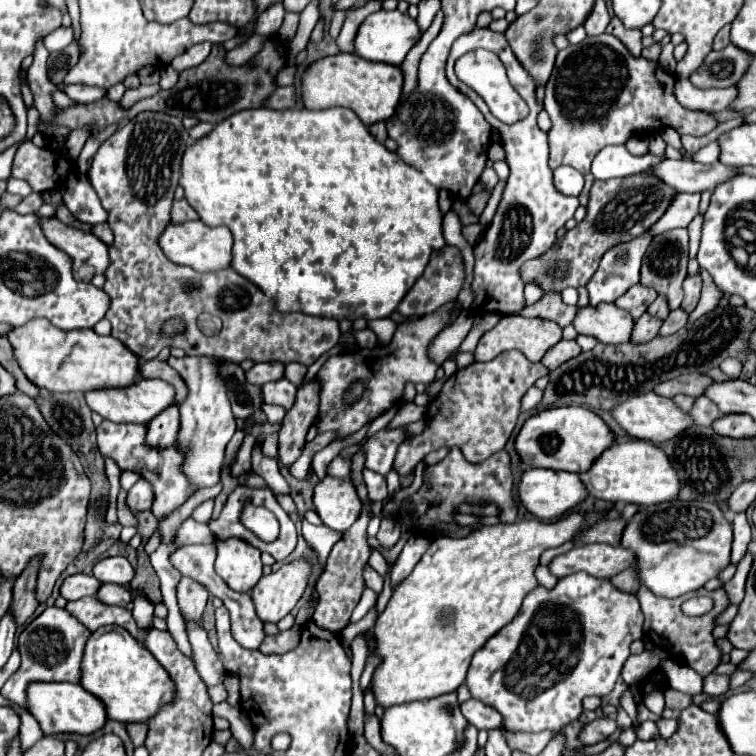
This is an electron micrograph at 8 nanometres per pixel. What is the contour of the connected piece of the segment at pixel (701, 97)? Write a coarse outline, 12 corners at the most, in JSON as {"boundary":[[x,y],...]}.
{"boundary":[[677,80],[675,96],[683,106],[721,112],[733,102],[737,86],[699,90]]}

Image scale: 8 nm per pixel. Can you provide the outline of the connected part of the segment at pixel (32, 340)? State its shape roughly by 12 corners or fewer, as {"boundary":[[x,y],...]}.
{"boundary":[[47,320],[9,332],[25,376],[51,392],[125,388],[139,356]]}

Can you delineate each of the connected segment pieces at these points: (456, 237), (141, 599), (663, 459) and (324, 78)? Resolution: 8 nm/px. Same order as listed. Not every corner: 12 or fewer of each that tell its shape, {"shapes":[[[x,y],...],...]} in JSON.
{"shapes":[[[453,210],[443,218],[447,244],[459,250],[467,244],[461,234],[461,222]],[[145,592],[133,596],[133,616],[137,626],[149,628],[153,604]],[[649,440],[615,444],[581,474],[589,494],[651,506],[681,480]],[[353,52],[303,74],[311,110],[351,108],[365,126],[399,106],[403,70]]]}

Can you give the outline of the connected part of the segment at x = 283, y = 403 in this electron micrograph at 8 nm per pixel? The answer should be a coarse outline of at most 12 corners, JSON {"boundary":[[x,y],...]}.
{"boundary":[[287,378],[263,386],[265,404],[293,408],[297,388]]}

